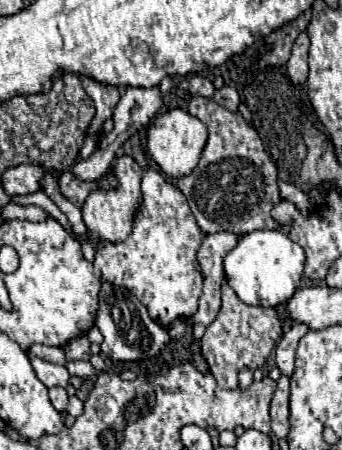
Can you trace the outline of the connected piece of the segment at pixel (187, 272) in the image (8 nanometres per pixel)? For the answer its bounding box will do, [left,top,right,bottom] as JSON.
[95,170,201,326]

